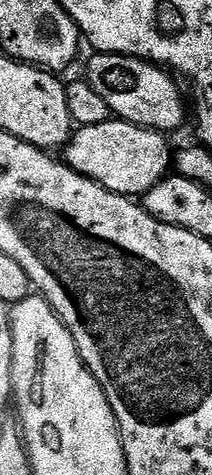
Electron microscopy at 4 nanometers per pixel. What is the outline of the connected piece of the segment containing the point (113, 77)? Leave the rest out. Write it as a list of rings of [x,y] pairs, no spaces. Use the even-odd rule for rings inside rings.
[[[100,53],[92,58],[87,65],[85,80],[93,87],[93,91],[97,91],[97,95],[101,95],[101,99],[105,99],[105,103],[109,103],[112,114],[118,120],[139,125],[142,129],[153,129],[164,135],[171,135],[174,129],[182,127],[186,117],[188,120],[189,105],[188,102],[187,105],[183,102],[183,93],[178,85],[180,82],[163,66],[153,65],[136,57],[122,57],[116,53]]]

